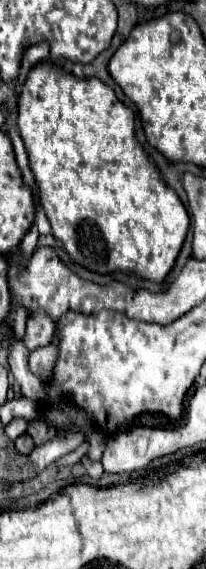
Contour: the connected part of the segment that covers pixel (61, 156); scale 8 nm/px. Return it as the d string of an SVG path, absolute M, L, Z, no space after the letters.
M44 60L44 64L38 64L28 72L28 78L26 78L24 86L22 86L22 92L18 94L18 130L20 130L20 136L24 140L28 158L30 158L32 174L34 174L36 184L40 188L42 208L44 208L44 212L48 216L48 222L52 226L54 238L58 238L64 244L64 248L70 254L70 258L76 260L80 266L84 266L84 268L88 268L92 272L98 272L98 274L110 274L110 272L116 272L116 270L126 270L126 272L134 272L134 274L138 274L142 278L146 278L146 280L162 282L166 278L166 274L170 272L170 268L174 266L174 260L176 260L176 256L178 256L178 252L182 248L182 242L184 242L186 232L188 232L190 218L188 218L188 212L186 212L184 204L176 196L176 192L166 186L166 182L160 176L160 170L156 170L150 164L146 152L136 142L134 114L132 114L132 110L128 106L124 106L116 98L114 90L110 86L102 84L98 78L76 78L76 76L64 72L54 62Z

